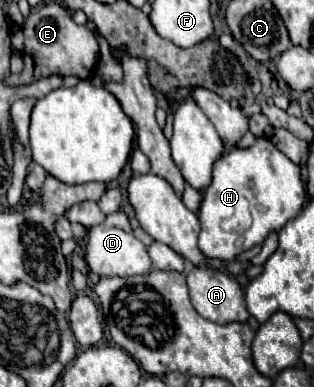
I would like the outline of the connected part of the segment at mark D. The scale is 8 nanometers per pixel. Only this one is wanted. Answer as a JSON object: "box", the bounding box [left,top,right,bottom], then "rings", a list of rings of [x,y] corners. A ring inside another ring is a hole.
{"box":[85,214,151,276],"rings":[[[115,214],[115,222],[111,222],[113,216],[107,216],[107,222],[101,222],[93,228],[89,228],[89,240],[85,250],[85,262],[89,264],[91,272],[97,276],[137,276],[147,274],[151,270],[151,258],[147,254],[147,246],[137,240],[129,228],[129,220],[125,214]]]}

